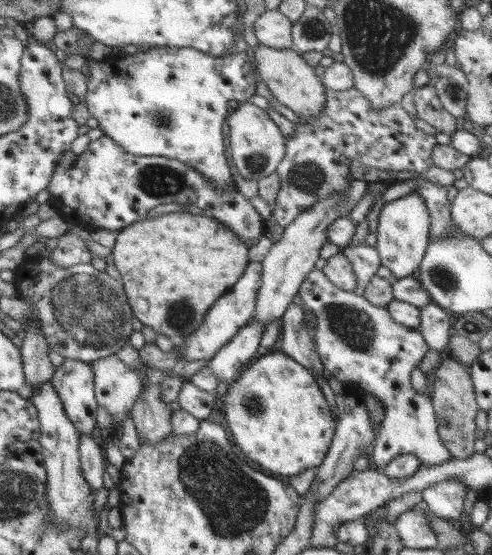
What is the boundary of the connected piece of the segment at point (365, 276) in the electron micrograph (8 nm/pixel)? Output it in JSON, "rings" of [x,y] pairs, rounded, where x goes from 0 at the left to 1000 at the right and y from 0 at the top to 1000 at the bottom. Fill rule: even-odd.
{"rings":[[[746,438],[728,440],[728,445],[703,445],[695,449],[699,452],[699,461],[707,465],[707,470],[715,476],[717,486],[722,488],[726,499],[726,519],[722,524],[728,532],[738,532],[740,517],[754,505],[754,499],[772,485],[774,470],[768,463],[768,452],[762,445],[752,445]]]}

